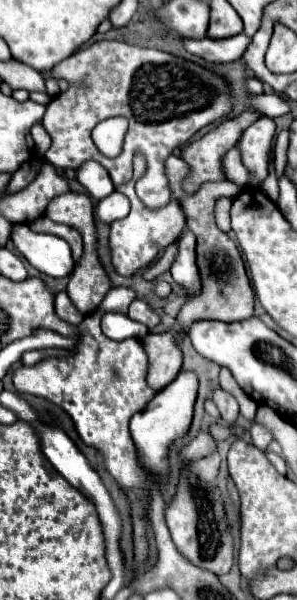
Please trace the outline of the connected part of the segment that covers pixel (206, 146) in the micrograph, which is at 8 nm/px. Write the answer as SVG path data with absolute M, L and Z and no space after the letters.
M241 113L235 119L223 121L219 127L203 135L199 141L187 145L181 153L181 159L187 161L191 167L191 173L185 179L185 189L193 193L193 189L197 189L197 185L205 181L225 179L221 171L221 157L229 151L229 147L233 147L239 141L243 129L247 129L257 117L259 113Z

